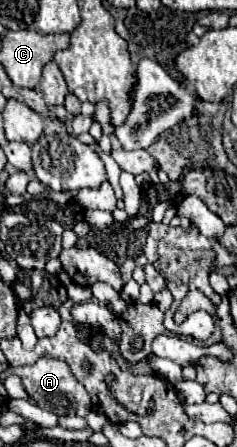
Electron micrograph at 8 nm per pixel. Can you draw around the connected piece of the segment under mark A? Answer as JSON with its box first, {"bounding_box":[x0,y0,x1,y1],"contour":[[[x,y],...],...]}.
{"bounding_box":[16,360,90,416],"contour":[[[38,360],[32,366],[18,368],[16,374],[22,378],[22,384],[26,392],[38,402],[40,408],[46,408],[58,416],[64,414],[76,414],[76,416],[86,416],[90,412],[90,396],[86,396],[84,386],[72,376],[68,364],[62,364],[62,360]]]}

